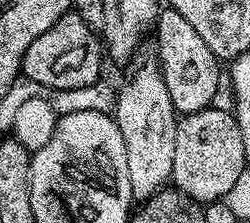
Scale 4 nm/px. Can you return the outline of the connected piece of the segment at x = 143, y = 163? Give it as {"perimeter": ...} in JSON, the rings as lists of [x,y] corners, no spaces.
{"perimeter":[[[138,57],[132,65],[135,67],[127,70],[128,78],[119,82],[114,116],[118,131],[122,131],[122,143],[126,143],[126,171],[130,171],[132,195],[137,202],[143,203],[156,196],[172,180],[178,114],[174,103],[170,103],[170,91],[166,91],[159,60]]]}

